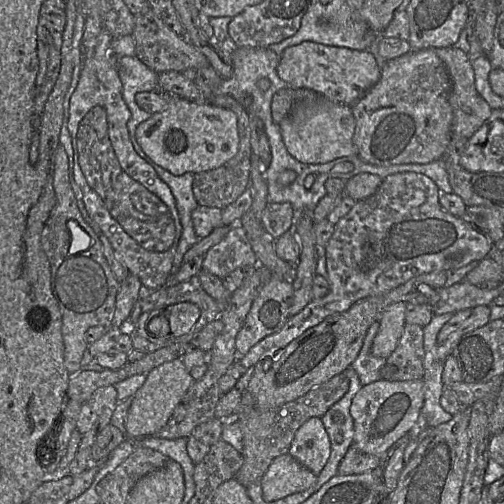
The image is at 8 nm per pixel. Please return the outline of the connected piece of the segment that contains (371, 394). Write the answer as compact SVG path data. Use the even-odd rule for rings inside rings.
M379 381L362 386L350 407L354 420L353 444L367 454L381 457L397 440L408 434L424 404L424 381Z

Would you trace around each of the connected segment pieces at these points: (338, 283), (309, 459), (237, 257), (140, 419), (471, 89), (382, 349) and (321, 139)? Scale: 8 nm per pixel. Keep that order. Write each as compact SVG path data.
M403 172L383 179L374 195L357 201L334 227L334 233L324 249L329 293L321 299L313 299L302 311L290 317L280 331L259 341L244 356L238 356L235 362L239 362L245 368L254 368L259 361L278 352L306 330L320 324L331 315L348 310L364 298L385 294L421 274L455 270L473 261L485 259L494 242L477 231L463 217L445 211L439 203L440 194L443 193L433 180L423 174Z
M310 418L298 429L288 454L315 475L320 474L331 454L331 442L321 418Z
M234 224L223 239L204 255L202 268L222 279L237 268L256 267L257 264L257 257L245 229Z
M181 358L166 362L153 369L147 375L143 386L133 396L125 422L126 438L150 437L160 431L194 382L195 380Z
M453 46L436 48L434 51L445 64L452 81L452 89L449 96L449 103L453 111L452 137L463 137L469 140L489 118L493 109L490 108L489 104L476 90L474 70L467 53Z
M396 302L381 314L379 330L373 340L371 353L375 357L388 358L395 350L404 330L406 305Z
M295 89L292 111L279 126L288 152L299 162L324 164L337 158L357 155L353 108L334 102L313 90Z

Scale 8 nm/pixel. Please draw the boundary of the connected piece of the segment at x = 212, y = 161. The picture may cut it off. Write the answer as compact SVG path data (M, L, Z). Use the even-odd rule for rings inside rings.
M172 96L168 107L138 125L136 139L142 150L159 166L175 176L215 169L232 159L239 150L238 117L206 101Z

